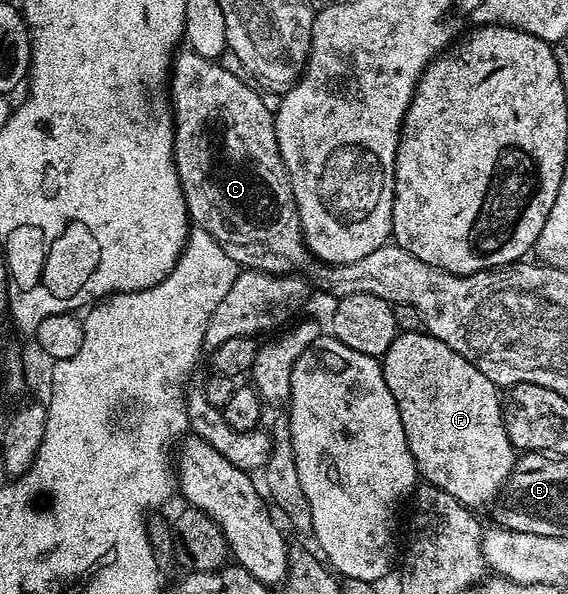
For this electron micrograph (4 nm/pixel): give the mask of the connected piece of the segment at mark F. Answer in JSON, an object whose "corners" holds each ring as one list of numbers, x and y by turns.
{"corners":[[399,332,381,357,381,365,385,376,385,384,389,384,389,392,393,392,393,400,397,404,397,412,401,412,401,428,405,428,405,440,413,452,415,469,421,475,422,481,428,486,441,488,441,492,449,492,449,496,453,496,461,505,468,508,487,506,494,498,496,501,500,497,501,491,511,481,511,473,515,467,517,457,517,451,511,445,507,430,503,426,503,402,501,401,500,387,491,382,489,376,485,376,485,372,481,372,472,362,465,360,465,356,453,352,453,348,449,348,447,342,437,340,433,335,426,332,421,334,417,332]]}

